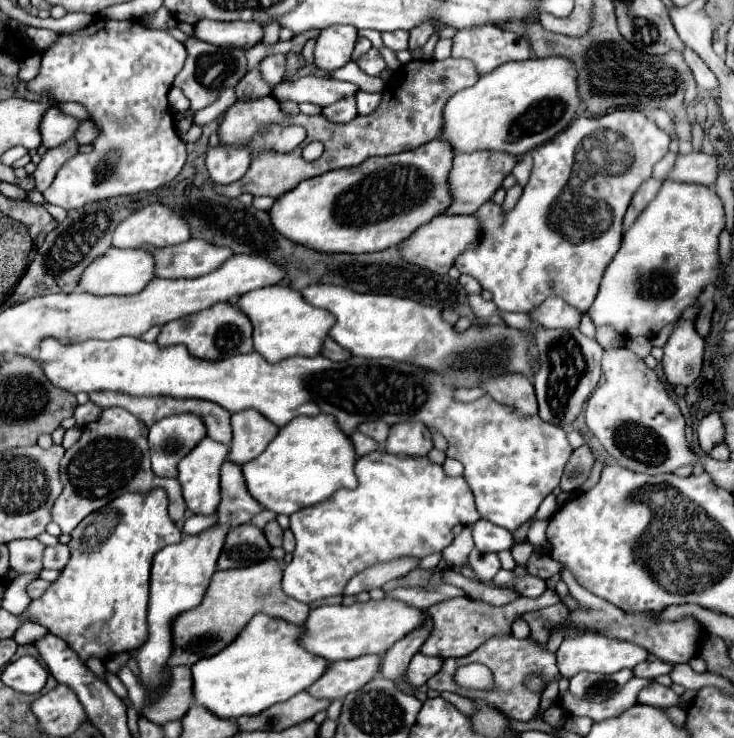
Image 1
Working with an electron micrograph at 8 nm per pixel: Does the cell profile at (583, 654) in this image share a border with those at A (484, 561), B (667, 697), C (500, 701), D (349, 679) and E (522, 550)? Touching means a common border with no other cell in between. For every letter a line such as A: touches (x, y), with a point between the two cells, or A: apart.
A: apart
B: apart
C: touches (556, 664)
D: apart
E: apart

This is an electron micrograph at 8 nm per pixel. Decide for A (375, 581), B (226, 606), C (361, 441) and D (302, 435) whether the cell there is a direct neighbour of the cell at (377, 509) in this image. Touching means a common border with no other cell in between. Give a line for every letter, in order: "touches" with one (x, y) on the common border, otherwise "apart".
A: touches (377, 563)
B: touches (287, 593)
C: touches (371, 453)
D: touches (334, 492)

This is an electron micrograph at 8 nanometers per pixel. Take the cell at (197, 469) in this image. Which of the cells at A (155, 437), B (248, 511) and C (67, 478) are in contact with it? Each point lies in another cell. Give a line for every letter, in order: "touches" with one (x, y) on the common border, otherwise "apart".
A: touches (188, 453)
B: touches (219, 485)
C: touches (181, 492)

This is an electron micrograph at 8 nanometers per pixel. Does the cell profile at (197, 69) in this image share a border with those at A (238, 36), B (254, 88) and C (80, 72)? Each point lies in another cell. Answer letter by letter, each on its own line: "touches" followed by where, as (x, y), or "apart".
A: touches (217, 45)
B: touches (240, 80)
C: touches (184, 63)

